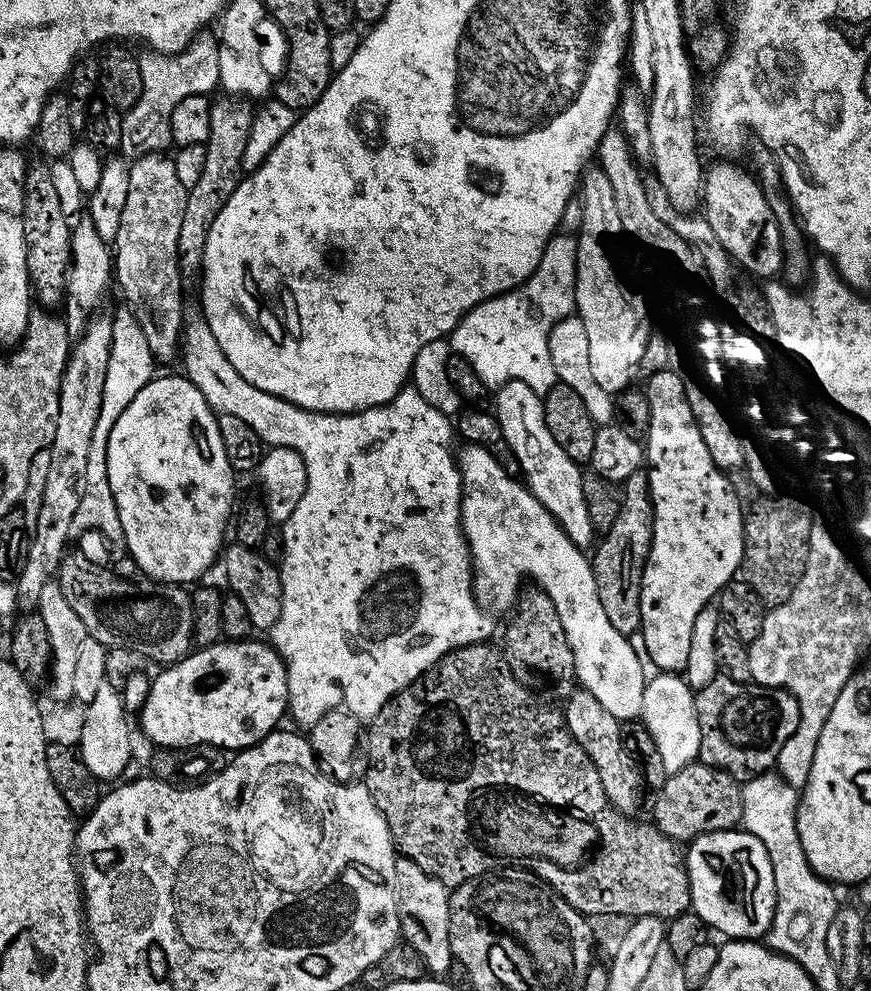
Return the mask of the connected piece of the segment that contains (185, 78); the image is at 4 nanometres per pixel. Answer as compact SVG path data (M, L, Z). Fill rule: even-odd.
M203 36L197 37L183 52L179 55L160 54L155 57L156 65L144 69L142 98L137 102L129 112L123 113L120 122L120 139L118 148L125 157L135 158L144 156L148 152L163 153L164 147L172 144L172 135L170 134L170 114L174 114L174 106L182 102L182 98L188 96L211 95L212 90L220 86L220 54L217 41L206 40Z

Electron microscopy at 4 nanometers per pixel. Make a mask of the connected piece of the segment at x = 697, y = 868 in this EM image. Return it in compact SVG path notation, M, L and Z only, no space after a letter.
M745 830L707 832L705 836L697 836L687 845L687 848L686 863L692 899L691 911L696 912L698 918L702 918L702 922L707 924L709 929L717 928L724 938L759 941L767 937L770 926L774 922L776 894L770 854L759 838Z

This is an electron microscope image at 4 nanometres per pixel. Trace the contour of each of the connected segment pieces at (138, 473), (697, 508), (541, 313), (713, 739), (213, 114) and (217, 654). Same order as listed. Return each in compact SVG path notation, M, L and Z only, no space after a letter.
M187 375L160 376L149 379L148 383L141 384L136 389L134 398L122 414L118 414L118 422L110 430L110 438L106 446L106 470L110 478L110 494L114 494L114 502L118 506L118 518L122 522L122 534L124 535L124 548L132 555L132 560L141 568L143 575L149 580L158 580L161 584L179 584L181 586L191 585L199 581L200 575L211 566L217 563L222 552L222 545L225 543L224 531L229 531L230 521L234 516L234 504L232 499L236 496L237 473L232 471L230 458L226 458L226 446L222 446L222 434L218 434L217 413L206 402L202 390L198 385L192 383Z
M665 370L654 374L653 376L647 377L646 380L646 391L648 394L648 401L650 402L650 426L648 427L648 435L646 437L646 471L648 474L648 485L650 486L650 498L652 499L652 545L648 551L648 557L644 563L644 573L642 574L642 594L640 595L640 609L642 610L642 618L640 619L640 630L639 635L644 636L644 648L643 651L646 653L648 651L647 659L650 661L652 659L653 669L659 670L661 673L683 673L687 666L687 659L689 657L690 651L690 634L693 633L694 618L698 618L698 610L709 607L710 602L715 601L720 595L720 591L728 585L731 580L741 571L740 559L744 553L744 512L742 511L742 504L740 508L740 500L731 492L732 484L727 480L725 469L720 468L714 462L714 458L710 458L710 450L706 450L706 442L702 442L702 434L698 430L698 426L694 422L694 414L690 414L690 402L686 402L686 394L684 393L684 380L680 376L680 373L675 370Z
M557 234L549 240L534 274L530 274L526 282L522 282L511 292L504 292L501 296L483 300L478 306L468 311L449 335L449 347L453 353L466 358L474 366L478 378L482 378L485 389L495 390L501 388L506 382L517 380L526 382L530 390L534 390L543 398L558 382L554 362L550 362L550 346L548 345L550 330L562 318L573 315L575 307L576 236Z
M717 674L708 685L699 688L695 699L701 730L699 763L720 768L741 782L773 771L778 750L782 750L786 738L798 730L800 707L785 688L761 690Z
M217 99L210 110L210 138L204 145L204 168L198 182L194 182L194 186L188 190L186 210L182 213L182 230L178 232L178 266L185 281L195 281L201 275L210 226L214 226L218 210L226 206L230 194L234 194L242 179L240 163L242 154L246 154L246 142L252 129L254 112L247 108L247 103L239 99L223 99Z
M221 639L155 673L149 696L138 713L153 745L191 748L193 744L211 744L214 748L243 750L271 734L288 712L286 666L271 643L256 639Z

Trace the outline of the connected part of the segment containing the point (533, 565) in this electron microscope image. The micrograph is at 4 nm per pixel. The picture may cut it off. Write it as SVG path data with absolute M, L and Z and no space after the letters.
M464 444L461 449L458 463L464 493L460 499L460 524L472 556L477 604L493 613L507 613L529 576L529 581L554 602L558 618L562 618L566 642L574 650L579 687L594 694L617 720L636 720L642 710L645 661L638 648L636 653L633 641L618 634L606 619L589 557L564 533L532 491L517 477L508 475L488 451L477 444Z

